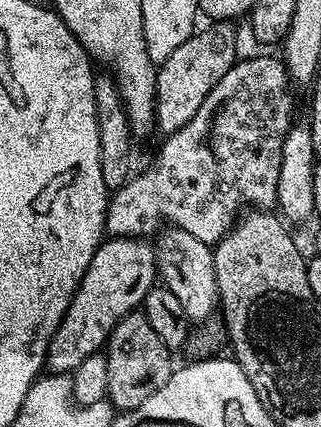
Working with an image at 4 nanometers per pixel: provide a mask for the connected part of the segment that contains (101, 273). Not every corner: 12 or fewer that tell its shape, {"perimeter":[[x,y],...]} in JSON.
{"perimeter":[[140,238],[102,241],[45,354],[55,374],[98,353],[158,281]]}

